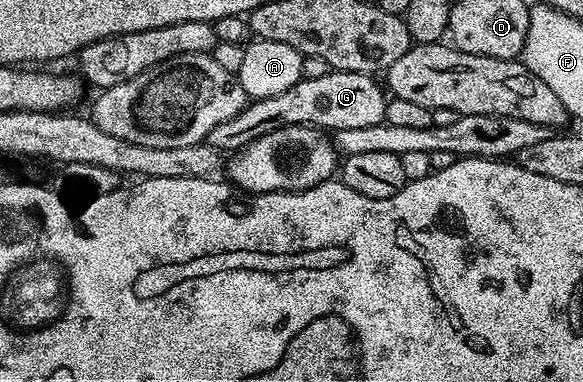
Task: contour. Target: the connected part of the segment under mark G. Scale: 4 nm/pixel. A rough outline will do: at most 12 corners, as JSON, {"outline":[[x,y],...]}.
{"outline":[[367,73],[301,77],[249,100],[207,144],[239,151],[283,125],[385,124],[389,98]]}

